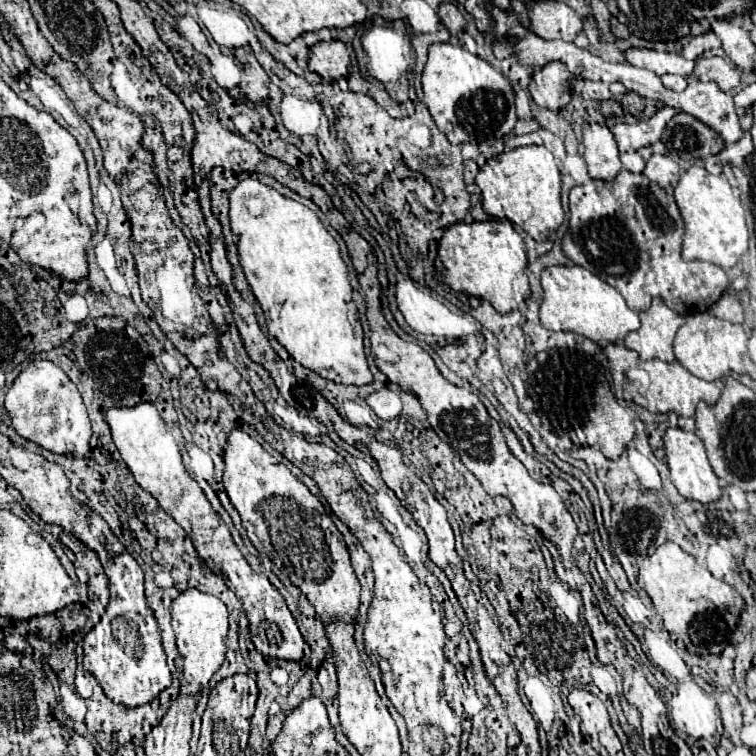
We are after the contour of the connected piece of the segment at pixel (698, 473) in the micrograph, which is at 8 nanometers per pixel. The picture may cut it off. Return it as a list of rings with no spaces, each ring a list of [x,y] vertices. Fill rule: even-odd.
[[[668,428],[664,434],[664,450],[666,450],[666,464],[670,468],[672,482],[684,498],[698,500],[698,502],[712,502],[720,498],[722,490],[720,490],[718,476],[712,472],[712,466],[706,458],[706,448],[694,432],[684,432],[682,428]]]

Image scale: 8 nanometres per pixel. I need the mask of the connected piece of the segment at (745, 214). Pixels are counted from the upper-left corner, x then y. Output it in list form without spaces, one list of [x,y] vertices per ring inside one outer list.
[[[693,164],[686,170],[680,168],[680,182],[678,182],[678,186],[674,188],[674,198],[676,198],[676,204],[678,204],[680,214],[682,214],[682,218],[684,218],[682,258],[688,260],[688,262],[690,262],[690,260],[712,262],[712,264],[722,266],[724,270],[732,268],[732,266],[740,260],[740,256],[748,250],[748,239],[750,239],[752,230],[754,230],[755,234],[755,223],[750,207],[744,207],[742,202],[732,194],[732,186],[728,184],[728,180],[724,180],[724,178],[720,178],[720,176],[714,176],[714,174],[710,174],[706,168],[696,164]]]

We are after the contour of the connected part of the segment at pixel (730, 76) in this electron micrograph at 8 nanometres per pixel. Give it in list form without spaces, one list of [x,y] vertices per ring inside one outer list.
[[[720,56],[698,60],[694,76],[698,80],[712,80],[712,82],[716,82],[724,92],[740,86],[740,70],[734,64],[730,64],[728,60],[720,58]]]

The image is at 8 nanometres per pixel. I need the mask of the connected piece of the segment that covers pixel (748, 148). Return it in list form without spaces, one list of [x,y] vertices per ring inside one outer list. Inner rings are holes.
[[[734,142],[734,144],[726,144],[726,148],[718,156],[720,156],[720,160],[732,160],[734,166],[740,166],[744,162],[744,158],[752,152],[754,152],[752,142]]]

